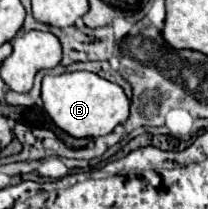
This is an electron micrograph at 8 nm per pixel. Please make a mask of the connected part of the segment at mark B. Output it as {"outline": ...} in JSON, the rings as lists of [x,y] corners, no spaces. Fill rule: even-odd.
{"outline":[[[89,71],[63,73],[57,77],[45,75],[41,99],[53,123],[77,139],[107,135],[129,119],[129,99],[125,91],[117,83],[111,83]]]}

